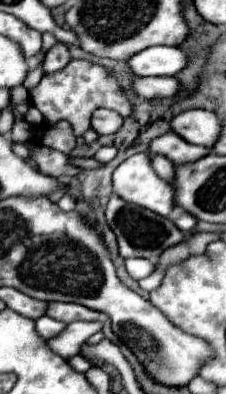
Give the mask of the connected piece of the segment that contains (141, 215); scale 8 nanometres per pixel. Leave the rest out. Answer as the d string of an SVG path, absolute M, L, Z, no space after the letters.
M118 202L114 204L114 210L110 210L110 204L106 206L106 220L108 226L114 230L120 246L120 256L122 258L158 258L166 248L172 248L186 240L186 234L180 232L172 220L162 218L160 214L154 214L146 208L138 208L128 202Z

